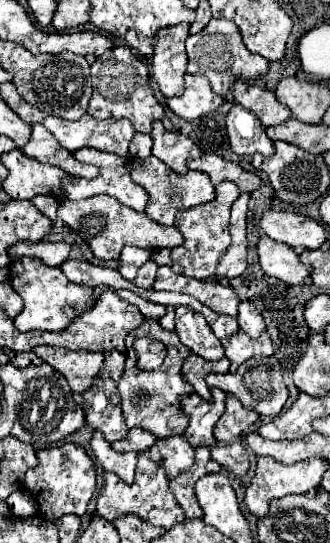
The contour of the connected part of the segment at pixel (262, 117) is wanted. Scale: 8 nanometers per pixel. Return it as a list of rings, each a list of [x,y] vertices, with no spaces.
[[[235,81],[235,103],[253,111],[263,127],[281,125],[291,117],[289,109],[277,101],[275,93],[261,89],[249,81]]]

